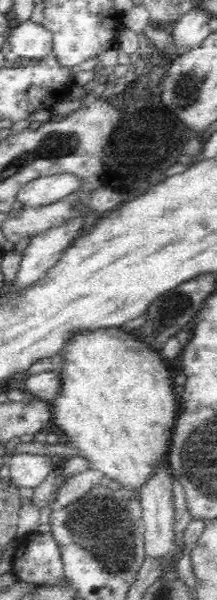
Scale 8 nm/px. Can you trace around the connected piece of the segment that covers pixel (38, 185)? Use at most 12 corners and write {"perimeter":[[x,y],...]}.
{"perimeter":[[67,172],[33,179],[19,191],[23,204],[49,203],[77,191]]}

